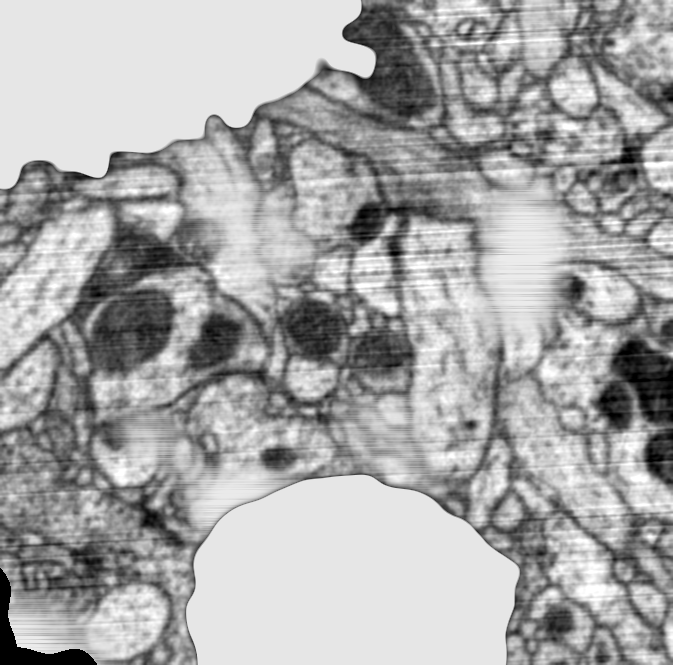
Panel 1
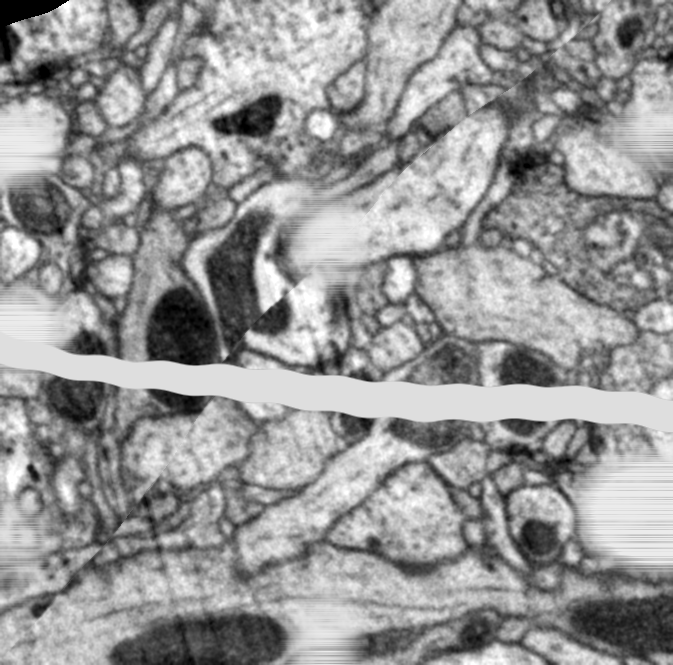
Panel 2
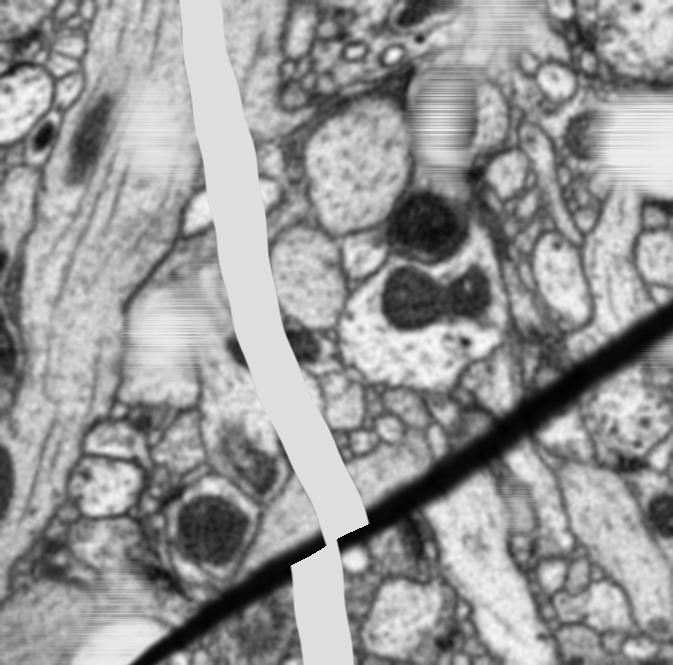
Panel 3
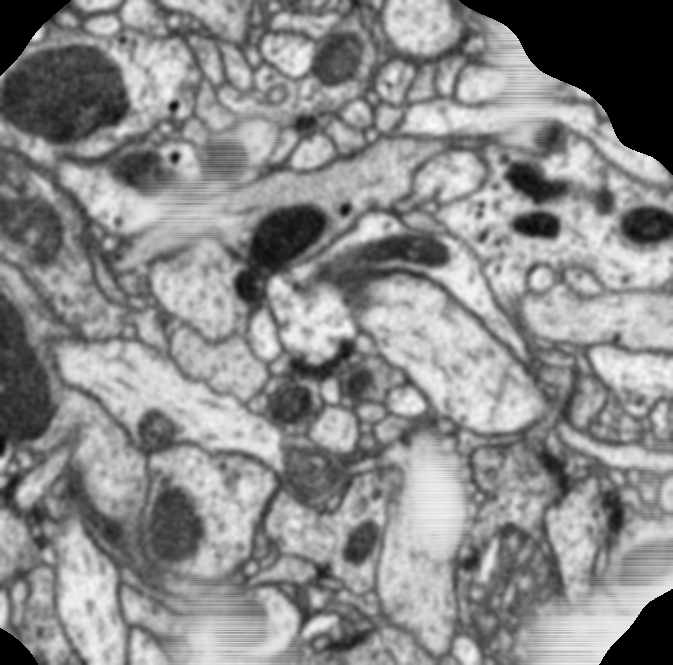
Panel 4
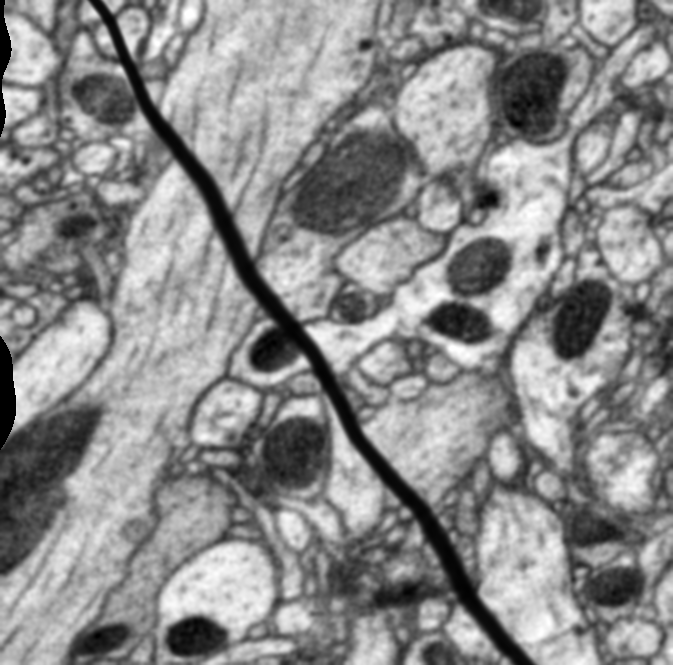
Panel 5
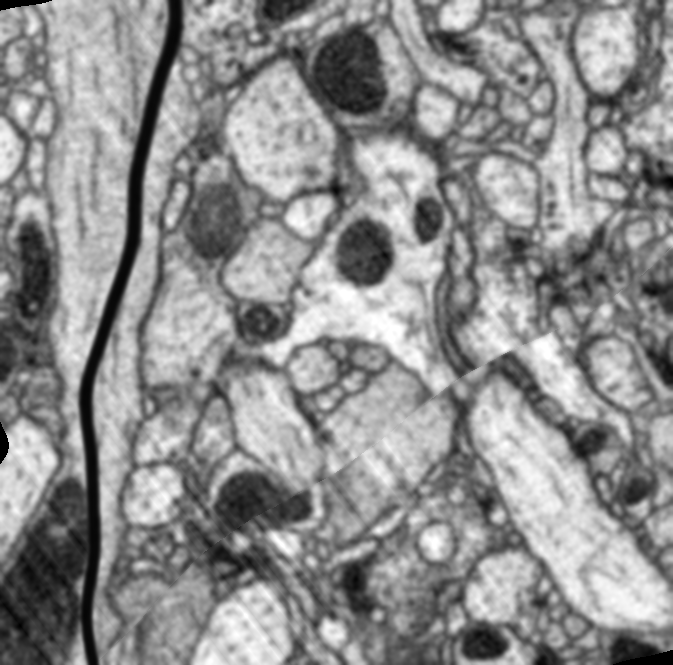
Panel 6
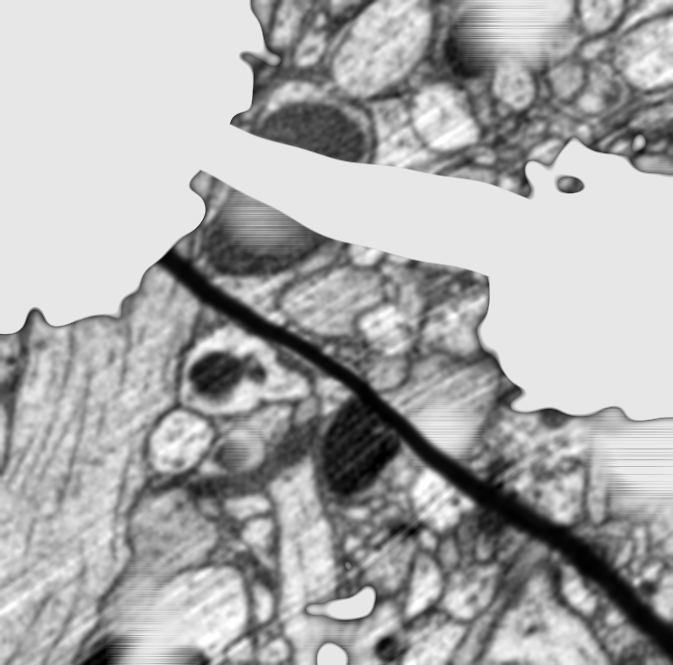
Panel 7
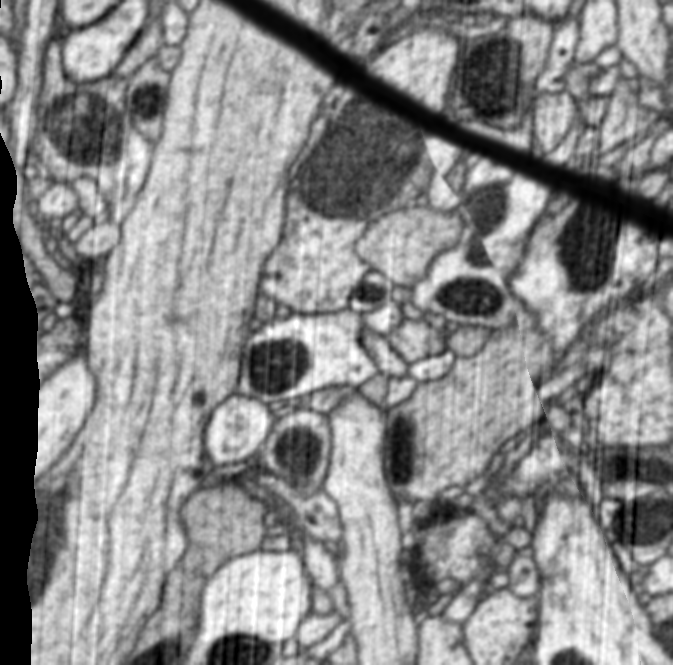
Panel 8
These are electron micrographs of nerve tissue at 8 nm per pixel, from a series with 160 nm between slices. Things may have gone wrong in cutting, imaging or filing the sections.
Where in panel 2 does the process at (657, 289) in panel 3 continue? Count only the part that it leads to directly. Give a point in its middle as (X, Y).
(158, 60)

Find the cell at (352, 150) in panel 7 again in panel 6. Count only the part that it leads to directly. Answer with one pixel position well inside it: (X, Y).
(192, 326)

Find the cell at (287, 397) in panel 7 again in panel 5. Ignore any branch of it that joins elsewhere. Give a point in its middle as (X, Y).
(469, 302)

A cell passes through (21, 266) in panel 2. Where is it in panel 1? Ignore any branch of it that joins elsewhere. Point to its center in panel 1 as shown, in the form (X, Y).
(571, 87)

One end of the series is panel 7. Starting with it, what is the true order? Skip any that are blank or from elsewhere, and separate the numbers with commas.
7, 8, 5, 6, 3, 2, 4, 1

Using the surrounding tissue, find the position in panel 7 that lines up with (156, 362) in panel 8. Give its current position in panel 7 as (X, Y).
(93, 374)

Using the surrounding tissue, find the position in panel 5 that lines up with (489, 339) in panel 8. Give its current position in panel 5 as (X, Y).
(469, 363)

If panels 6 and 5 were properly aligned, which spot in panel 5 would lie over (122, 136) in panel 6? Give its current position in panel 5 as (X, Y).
(249, 68)

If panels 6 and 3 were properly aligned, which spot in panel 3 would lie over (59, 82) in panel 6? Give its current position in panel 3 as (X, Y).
(95, 45)

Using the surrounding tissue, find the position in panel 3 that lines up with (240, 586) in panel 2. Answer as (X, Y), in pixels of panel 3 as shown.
(132, 178)

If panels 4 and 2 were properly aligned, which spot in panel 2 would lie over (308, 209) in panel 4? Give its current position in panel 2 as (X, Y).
(168, 302)

